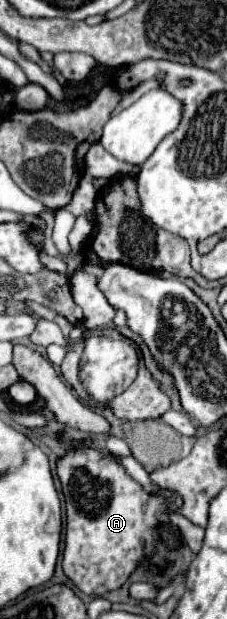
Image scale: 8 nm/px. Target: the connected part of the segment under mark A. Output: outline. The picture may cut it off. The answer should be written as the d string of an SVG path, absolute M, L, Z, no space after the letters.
M89 447L69 451L63 459L59 459L57 473L63 485L65 513L67 513L63 571L83 593L101 597L107 591L119 589L137 567L137 561L145 557L145 553L153 553L153 543L159 539L157 533L159 521L155 515L175 511L175 507L159 495L149 495L139 483L135 483L125 473L125 469L113 457L105 457Z

